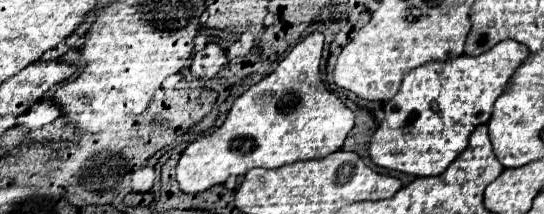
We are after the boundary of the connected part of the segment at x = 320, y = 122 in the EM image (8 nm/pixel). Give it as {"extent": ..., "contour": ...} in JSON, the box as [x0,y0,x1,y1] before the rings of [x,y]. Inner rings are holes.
{"extent":[177,32,355,194],"contour":[[[313,32],[303,42],[299,42],[285,60],[279,62],[279,66],[265,76],[261,82],[253,84],[247,92],[243,92],[231,106],[225,124],[195,142],[191,142],[177,164],[177,182],[179,190],[185,194],[199,194],[209,190],[215,184],[223,184],[229,176],[243,176],[251,168],[281,168],[285,164],[293,164],[297,160],[307,158],[325,158],[327,154],[333,154],[339,150],[345,142],[345,136],[355,124],[353,112],[333,94],[325,88],[321,80],[321,52],[323,52],[323,34]]]}

